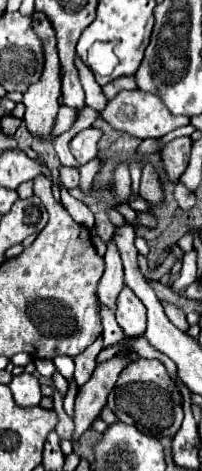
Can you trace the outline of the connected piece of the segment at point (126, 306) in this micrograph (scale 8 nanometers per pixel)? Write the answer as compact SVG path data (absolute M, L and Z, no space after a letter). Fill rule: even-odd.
M124 286L124 290L118 294L114 314L116 314L116 322L120 324L120 328L128 338L144 334L146 310L144 310L144 304L136 298L136 294L132 294L128 286Z

